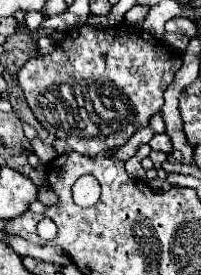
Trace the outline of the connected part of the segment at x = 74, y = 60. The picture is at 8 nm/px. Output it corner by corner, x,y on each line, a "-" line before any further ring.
128,23
114,27
82,25
66,31
52,55
30,59
18,73
18,81
34,117
50,135
66,141
80,155
98,155
122,147
138,129
150,123
150,117
162,109
162,95
180,65
180,55
174,55
164,41
140,27

